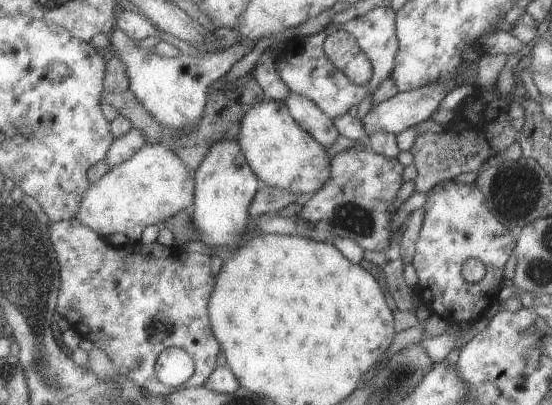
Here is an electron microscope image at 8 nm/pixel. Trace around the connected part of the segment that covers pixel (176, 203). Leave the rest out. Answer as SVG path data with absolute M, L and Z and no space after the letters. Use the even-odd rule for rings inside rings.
M148 143L131 161L117 165L101 181L92 182L76 219L79 219L83 225L95 229L104 238L114 233L124 233L133 243L141 242L143 231L147 227L161 226L163 221L177 217L183 211L190 211L192 214L196 212L197 178L198 173L193 173L183 161L183 157L177 155L176 147Z

